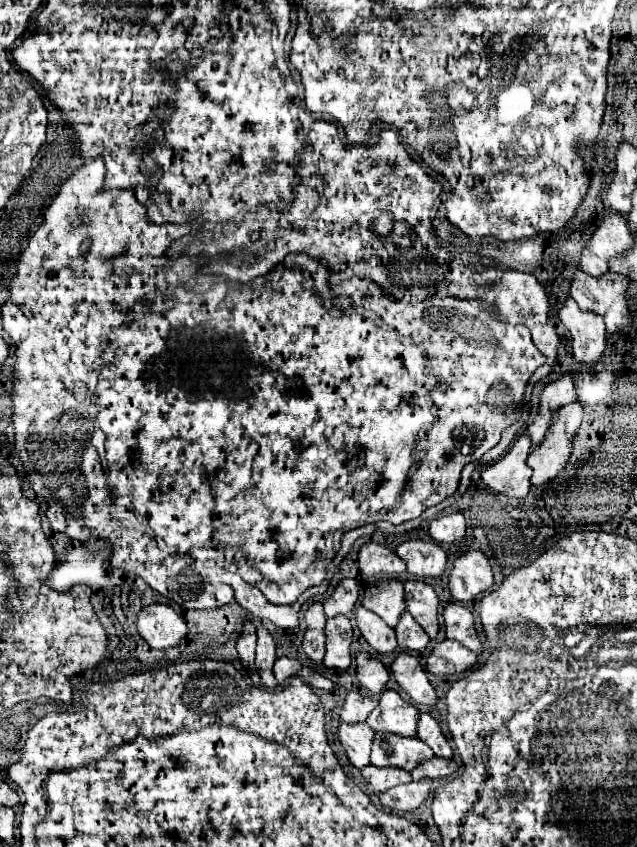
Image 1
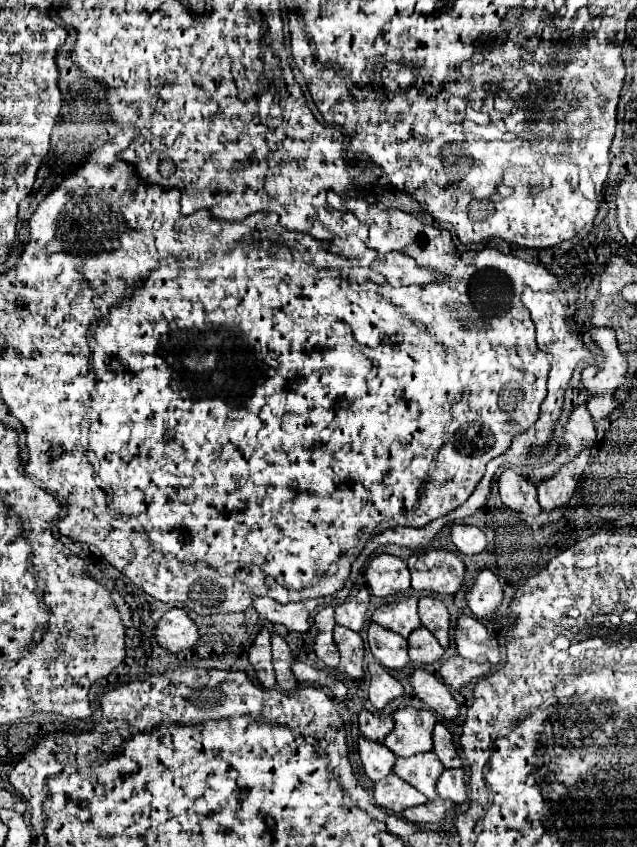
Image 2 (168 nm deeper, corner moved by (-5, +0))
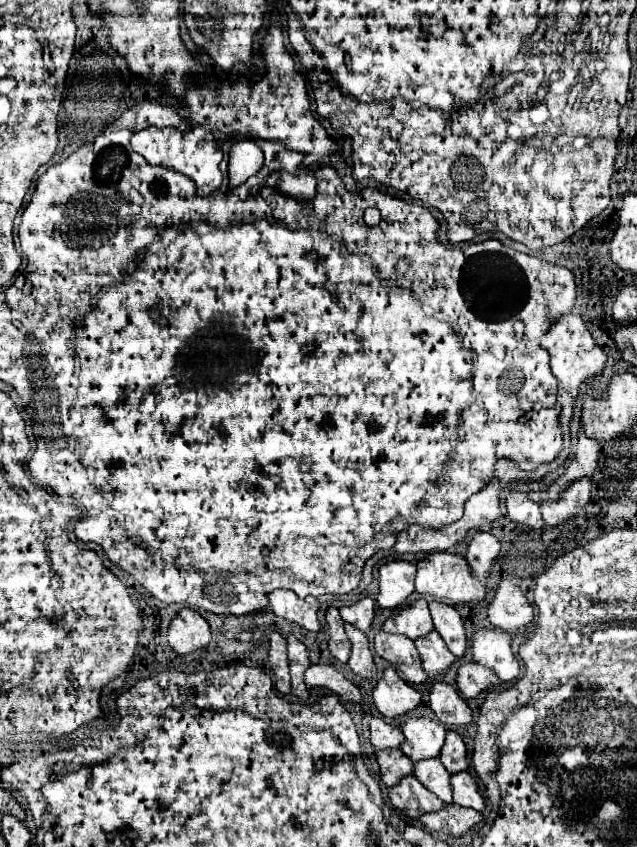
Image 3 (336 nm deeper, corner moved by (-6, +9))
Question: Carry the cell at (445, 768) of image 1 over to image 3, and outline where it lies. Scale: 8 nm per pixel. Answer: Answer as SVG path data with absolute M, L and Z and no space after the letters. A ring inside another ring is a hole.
M462 771L452 775L452 791L454 791L454 803L476 809L476 811L484 809L484 797L478 789L476 779L470 773Z

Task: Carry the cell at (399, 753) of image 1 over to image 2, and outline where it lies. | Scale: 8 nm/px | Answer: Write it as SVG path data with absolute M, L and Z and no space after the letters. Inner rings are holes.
M421 752L409 758L397 758L393 766L393 774L415 786L421 794L427 796L427 800L437 798L435 782L443 770L443 764L435 756L435 752Z

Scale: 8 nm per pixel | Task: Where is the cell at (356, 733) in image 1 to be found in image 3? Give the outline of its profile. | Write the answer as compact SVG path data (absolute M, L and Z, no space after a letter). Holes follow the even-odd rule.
M400 749L378 751L378 765L386 787L396 787L402 777L408 777L414 773L412 771L414 763Z

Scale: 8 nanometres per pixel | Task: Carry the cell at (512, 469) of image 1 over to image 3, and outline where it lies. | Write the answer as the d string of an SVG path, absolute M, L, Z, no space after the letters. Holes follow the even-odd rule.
M522 491L508 493L506 509L508 509L508 517L516 525L524 525L528 529L544 529L546 527L546 523L542 521L540 505L530 501L530 497L526 493L522 493Z

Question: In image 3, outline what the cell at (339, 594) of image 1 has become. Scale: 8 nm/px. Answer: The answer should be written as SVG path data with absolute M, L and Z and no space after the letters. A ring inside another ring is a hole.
M362 597L352 605L340 607L340 615L346 623L358 627L360 631L368 631L374 621L374 601L370 597Z

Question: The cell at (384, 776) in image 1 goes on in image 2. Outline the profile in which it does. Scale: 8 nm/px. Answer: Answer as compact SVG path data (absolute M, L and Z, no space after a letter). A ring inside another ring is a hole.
M389 774L387 778L375 782L375 802L381 808L401 814L401 810L423 804L427 802L427 798L419 790L409 786L405 780L401 780L399 776Z

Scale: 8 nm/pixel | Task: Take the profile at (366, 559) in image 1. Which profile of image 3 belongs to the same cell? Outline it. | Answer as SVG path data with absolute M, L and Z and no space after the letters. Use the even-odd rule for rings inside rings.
M390 561L380 567L380 595L376 599L382 609L400 607L414 593L416 565L408 561Z

